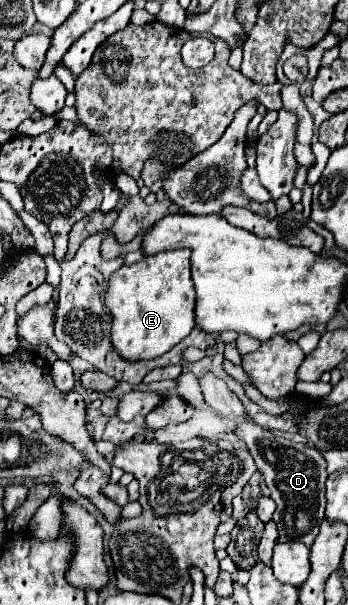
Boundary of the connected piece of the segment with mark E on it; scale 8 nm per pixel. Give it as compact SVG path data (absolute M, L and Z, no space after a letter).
M187 248L159 252L155 256L143 258L143 262L133 266L121 266L111 274L103 302L111 314L111 344L123 360L139 362L163 356L195 328L195 288L189 272L189 254L191 252L187 252Z

